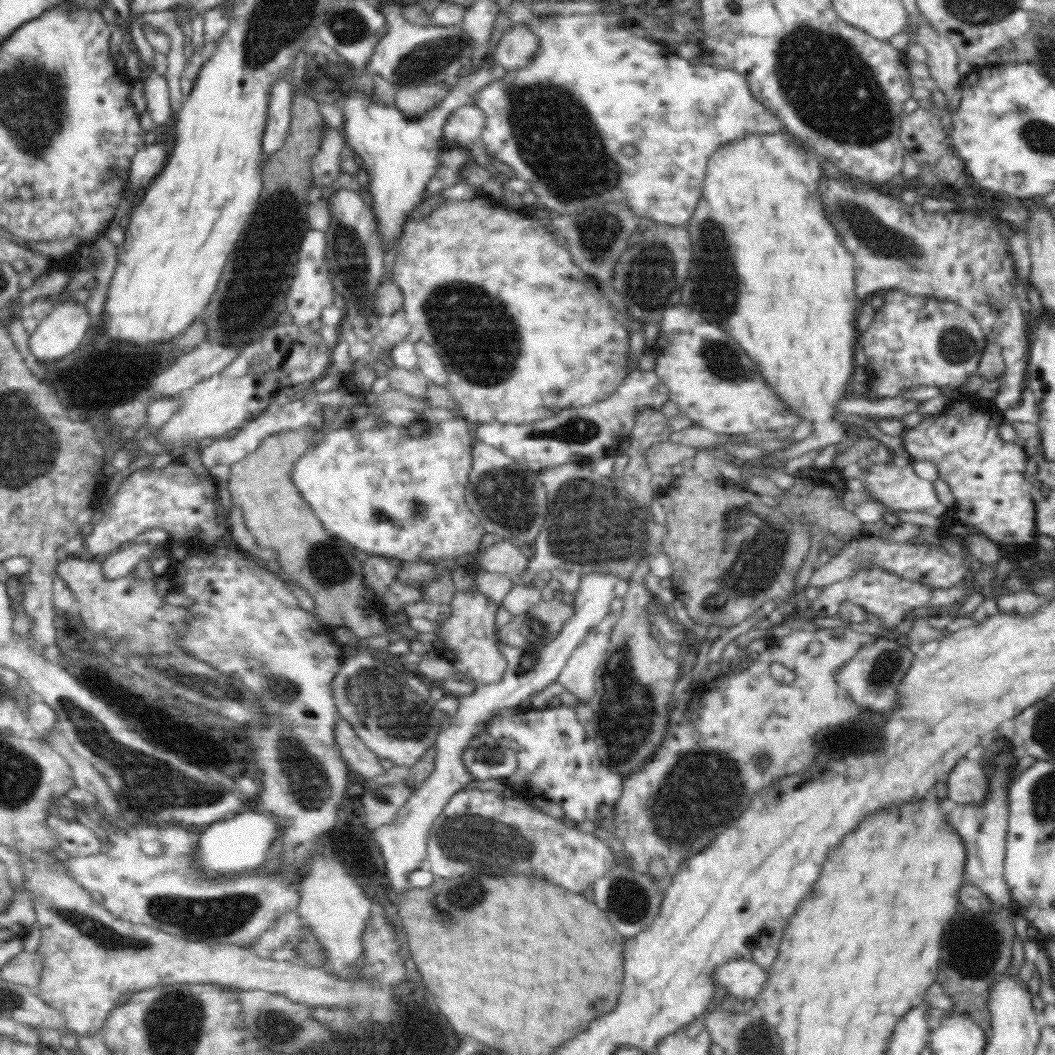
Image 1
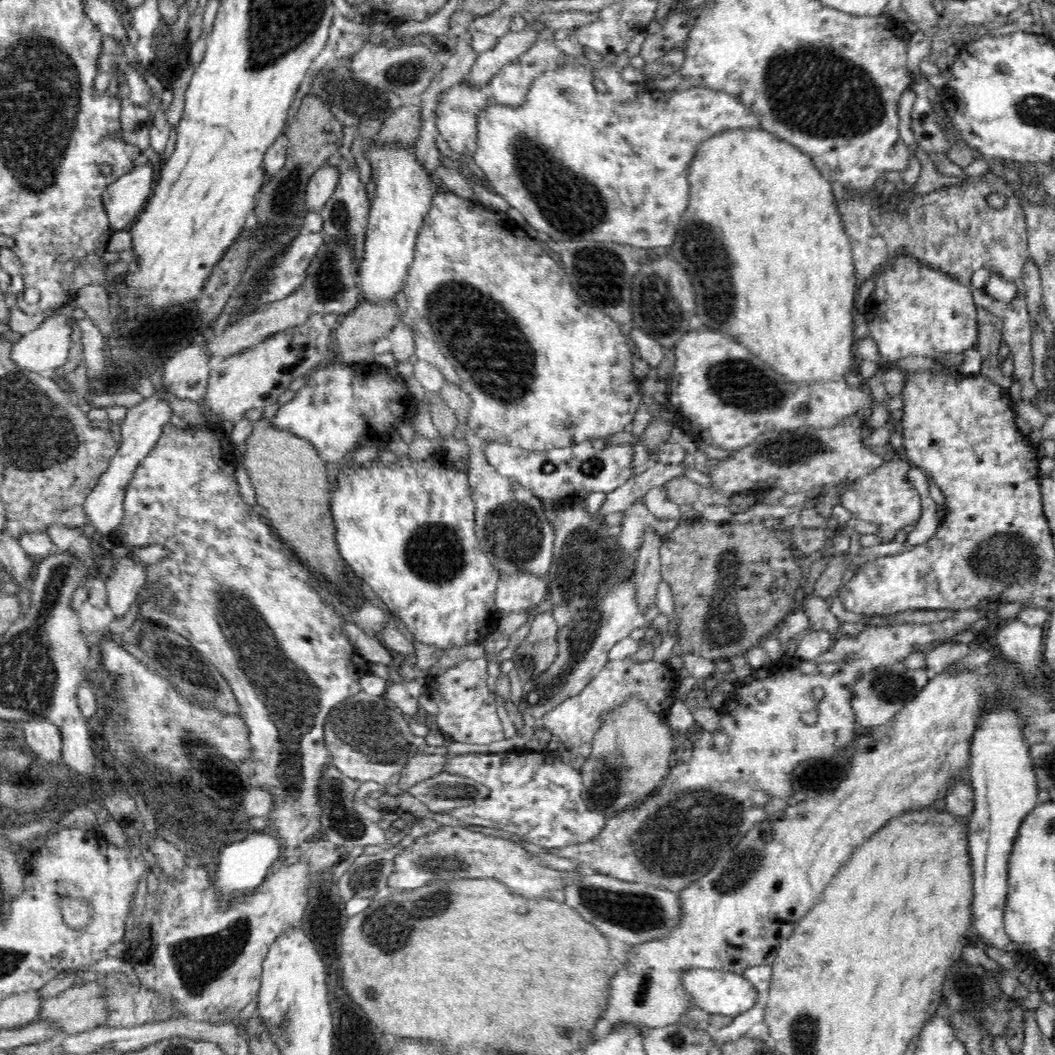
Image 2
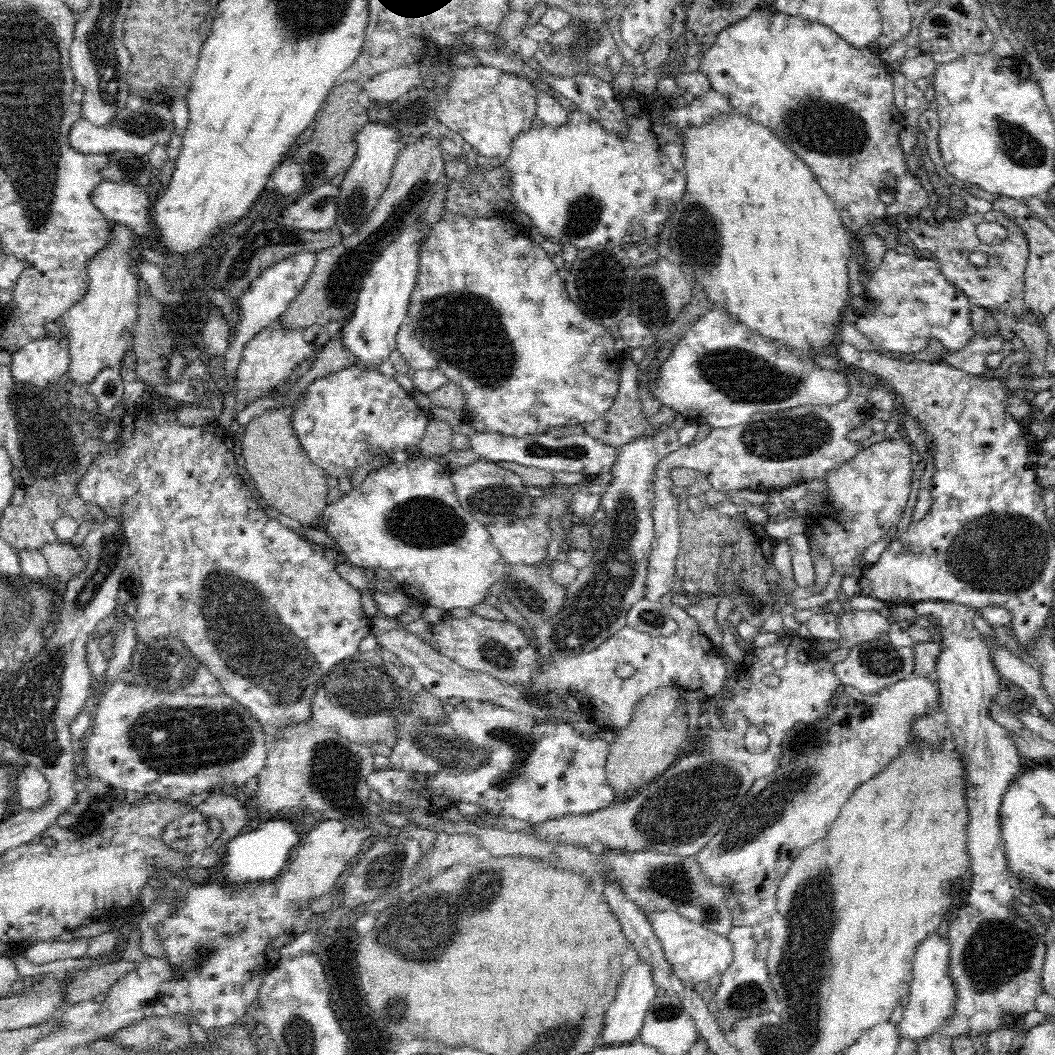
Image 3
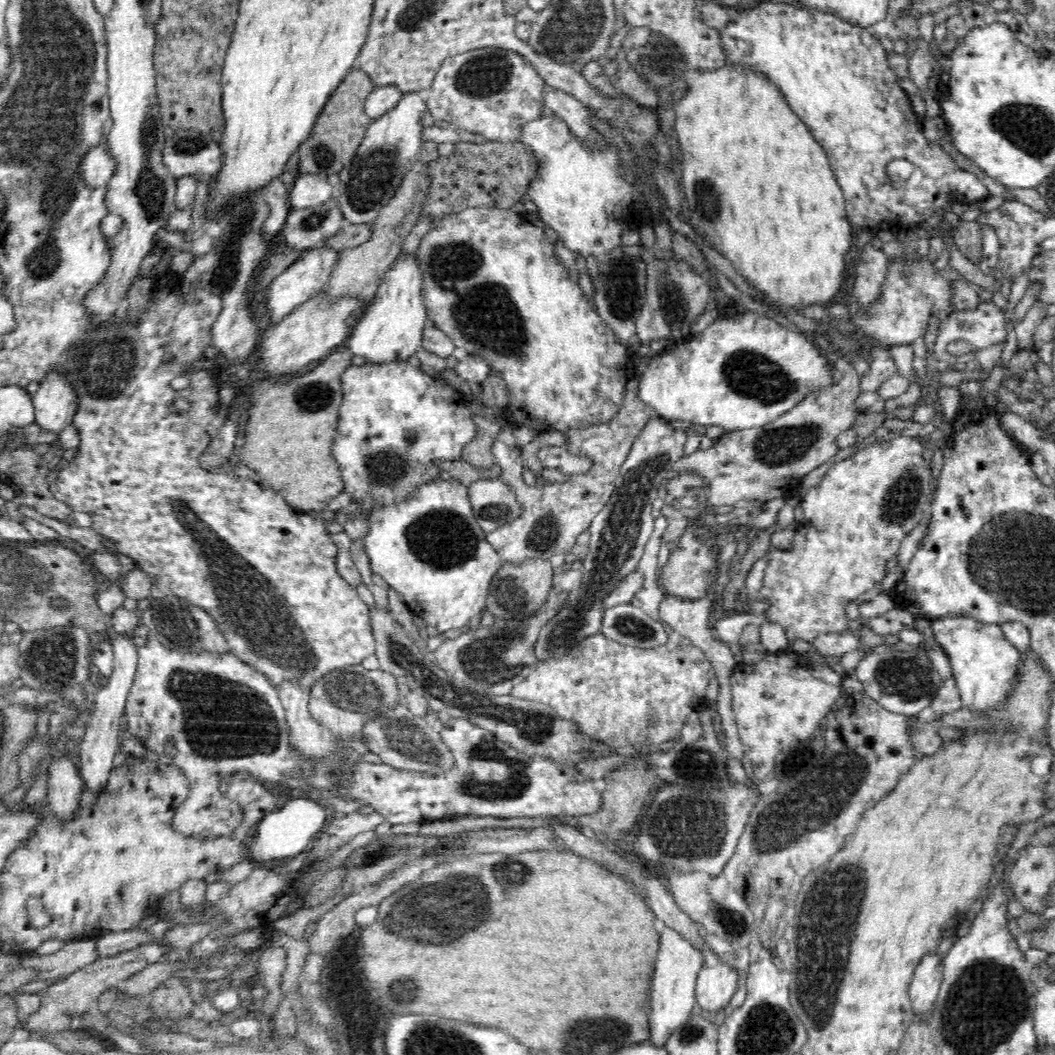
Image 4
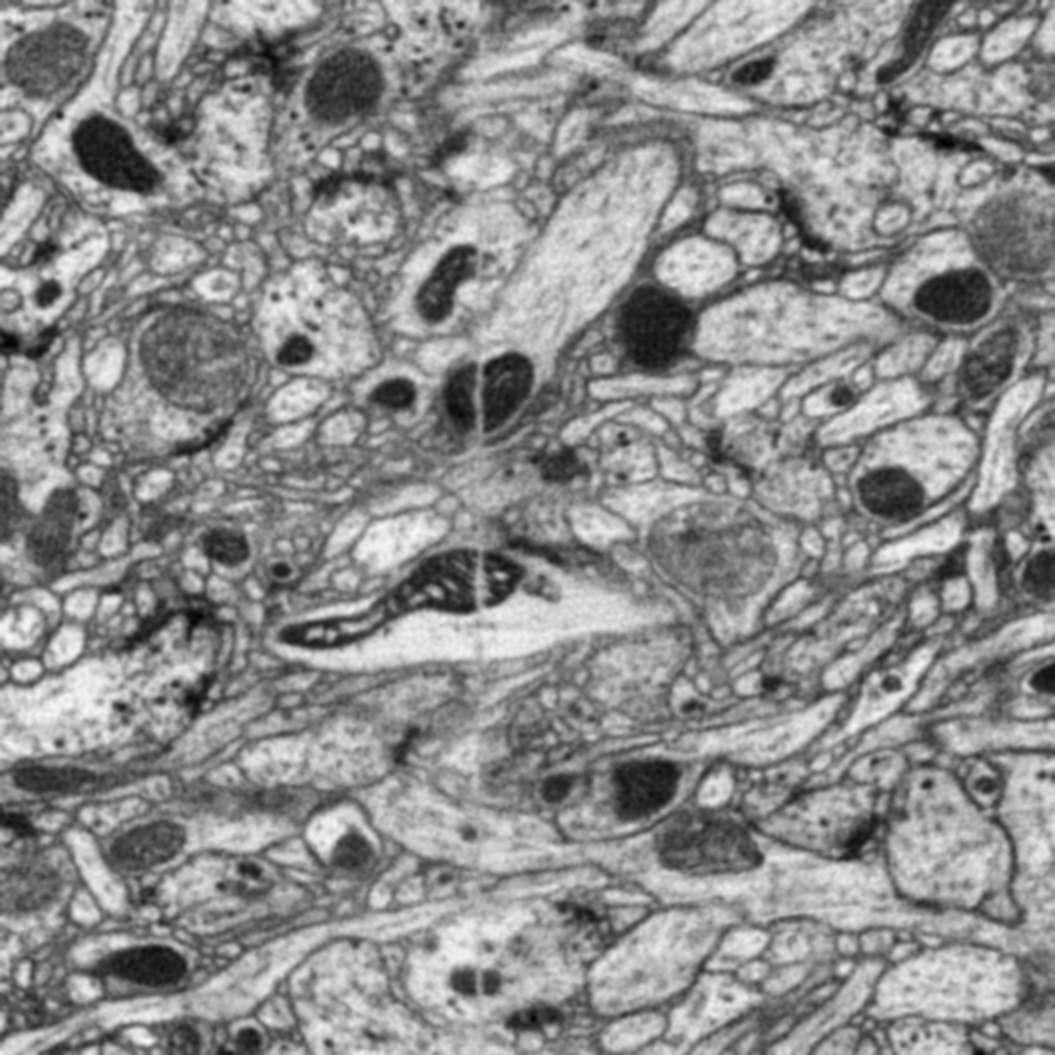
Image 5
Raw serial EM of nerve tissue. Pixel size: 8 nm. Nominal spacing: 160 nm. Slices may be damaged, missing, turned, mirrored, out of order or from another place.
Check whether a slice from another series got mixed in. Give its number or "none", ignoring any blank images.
5

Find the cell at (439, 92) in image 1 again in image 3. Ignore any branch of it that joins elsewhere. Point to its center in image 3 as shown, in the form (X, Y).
(334, 288)

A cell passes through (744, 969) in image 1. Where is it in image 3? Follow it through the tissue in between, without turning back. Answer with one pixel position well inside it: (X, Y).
(695, 956)

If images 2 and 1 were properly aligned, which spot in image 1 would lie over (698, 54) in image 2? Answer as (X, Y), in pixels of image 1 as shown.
(722, 37)

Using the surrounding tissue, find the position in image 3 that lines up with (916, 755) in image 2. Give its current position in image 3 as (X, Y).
(898, 723)

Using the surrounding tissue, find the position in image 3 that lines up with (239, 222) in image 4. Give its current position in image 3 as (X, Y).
(227, 211)

